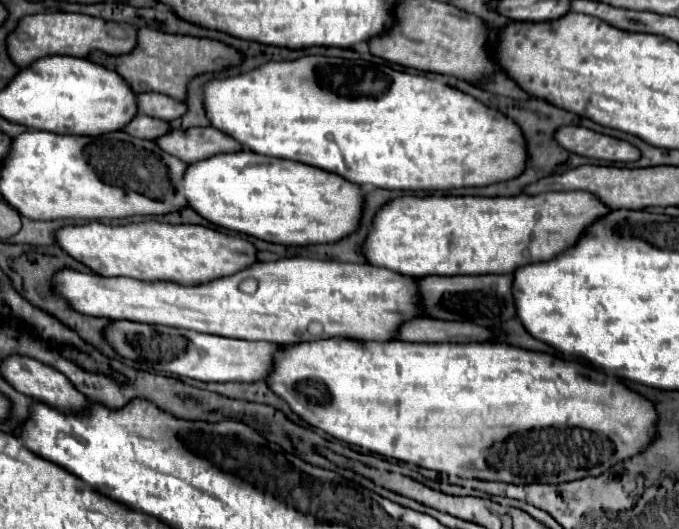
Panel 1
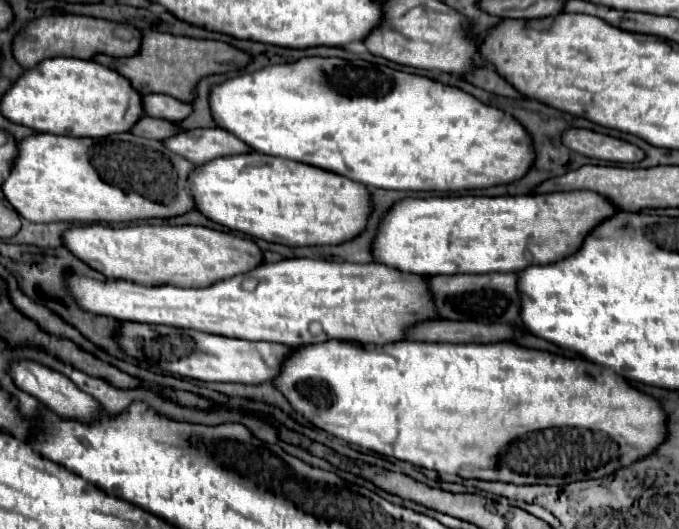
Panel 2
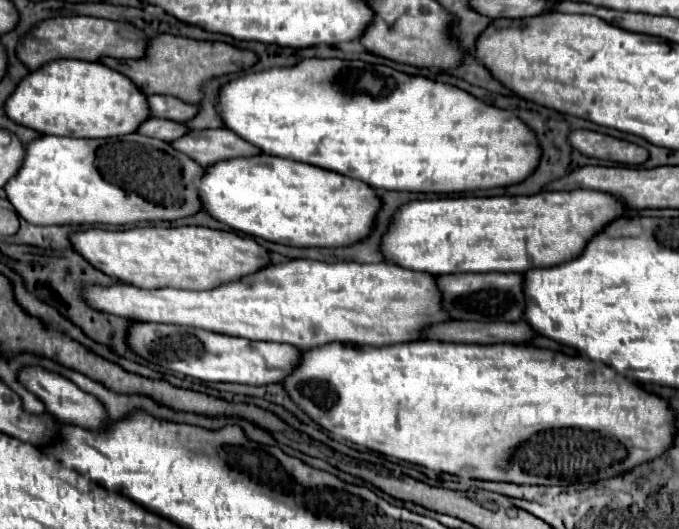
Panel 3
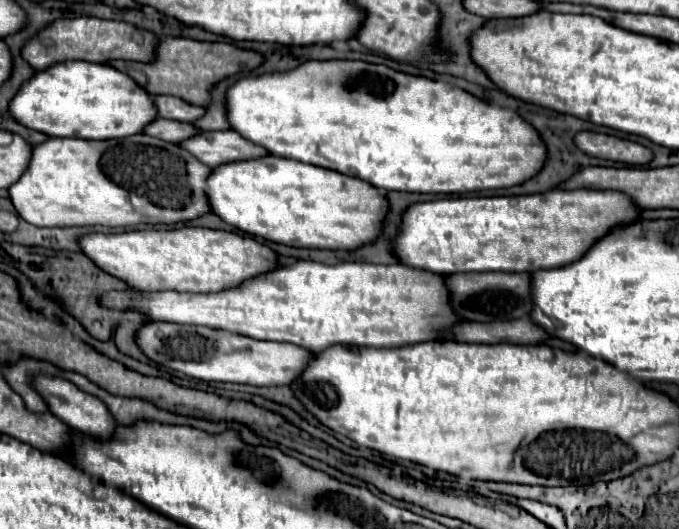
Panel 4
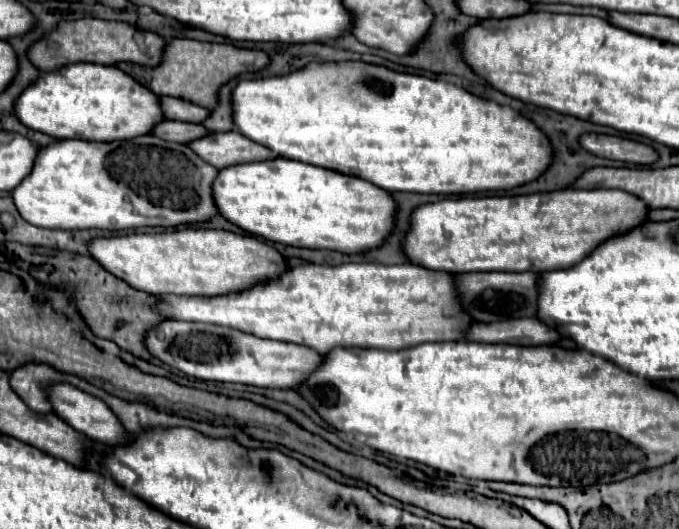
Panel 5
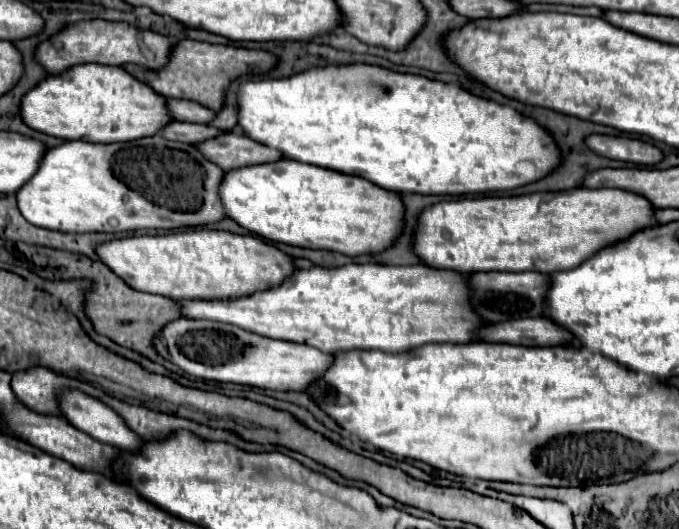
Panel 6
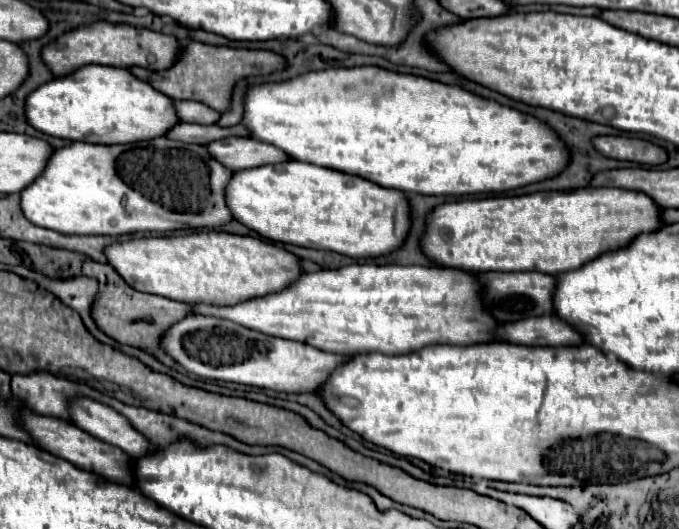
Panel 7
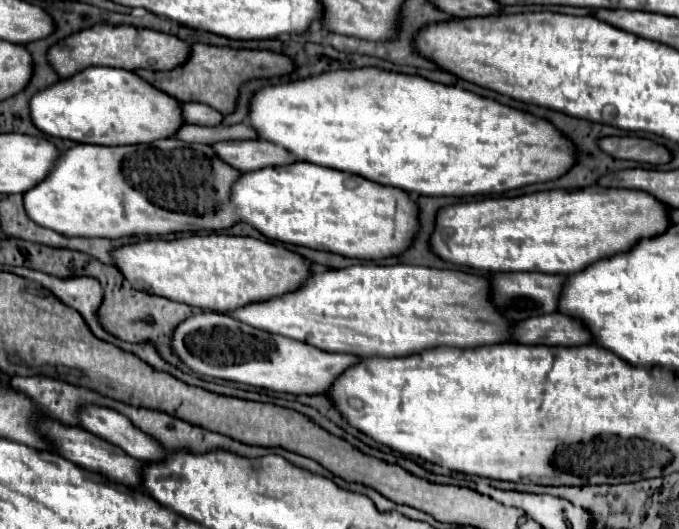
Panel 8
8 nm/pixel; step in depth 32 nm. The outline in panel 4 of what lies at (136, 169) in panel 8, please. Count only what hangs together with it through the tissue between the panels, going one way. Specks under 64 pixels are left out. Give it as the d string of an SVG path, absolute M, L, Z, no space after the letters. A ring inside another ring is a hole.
M136 134L118 140L82 140L82 138L50 138L32 148L32 160L24 176L8 190L18 214L34 226L106 226L126 228L138 224L176 224L196 220L210 214L206 196L206 180L212 168L178 144Z

